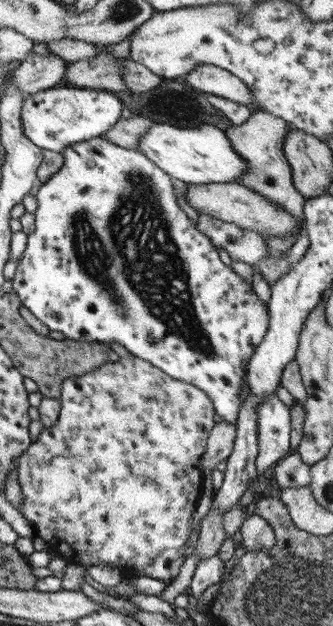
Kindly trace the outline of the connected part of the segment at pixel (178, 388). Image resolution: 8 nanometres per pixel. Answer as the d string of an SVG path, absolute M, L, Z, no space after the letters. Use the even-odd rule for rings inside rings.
M133 355L119 358L116 362L108 361L83 375L65 378L59 392L61 409L58 420L52 426L44 427L37 440L31 442L31 447L27 447L27 451L18 459L18 482L23 494L23 502L18 506L19 513L32 523L36 535L65 559L67 564L76 564L85 568L91 565L112 565L120 569L127 578L133 576L135 569L138 569L141 576L163 581L174 580L186 559L187 539L192 532L190 525L203 491L204 472L201 459L207 451L209 434L216 424L213 420L216 409L213 407L212 399L209 399L204 391L191 385L191 382L179 381L152 363Z

